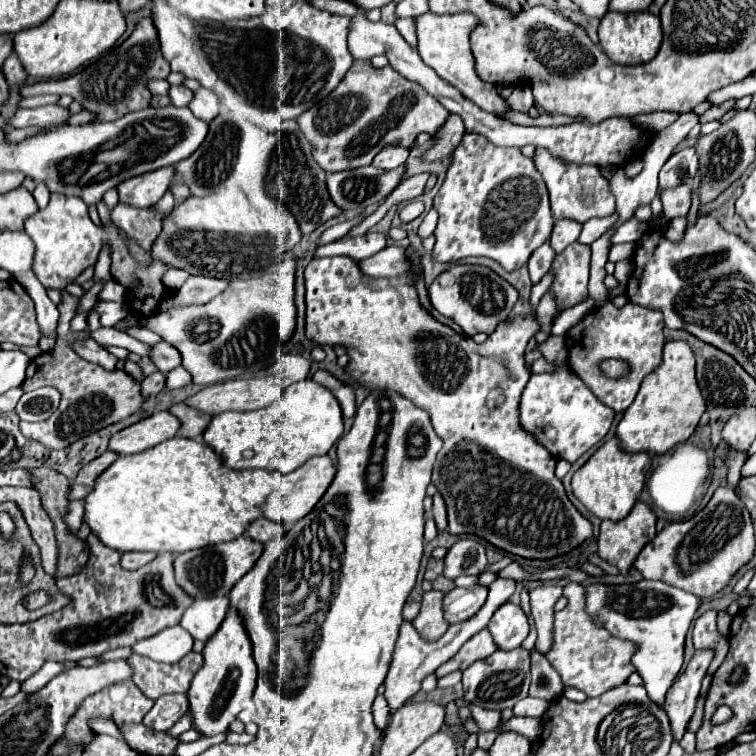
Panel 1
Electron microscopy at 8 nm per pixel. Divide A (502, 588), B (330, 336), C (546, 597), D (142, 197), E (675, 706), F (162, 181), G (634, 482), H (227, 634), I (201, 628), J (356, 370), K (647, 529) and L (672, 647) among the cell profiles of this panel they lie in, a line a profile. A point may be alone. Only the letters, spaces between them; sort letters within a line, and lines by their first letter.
A
B J
C
D F
E
G
H
I
K
L

